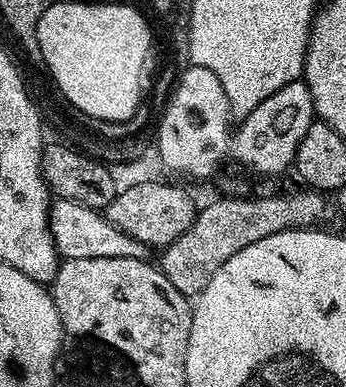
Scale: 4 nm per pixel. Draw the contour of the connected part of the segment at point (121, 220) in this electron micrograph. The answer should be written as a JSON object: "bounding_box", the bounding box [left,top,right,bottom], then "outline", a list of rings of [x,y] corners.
{"bounding_box":[105,182,197,248],"outline":[[[139,182],[136,186],[124,185],[105,213],[112,224],[133,236],[133,240],[141,240],[148,248],[166,248],[193,224],[197,205],[179,186],[170,186],[167,182]]]}

